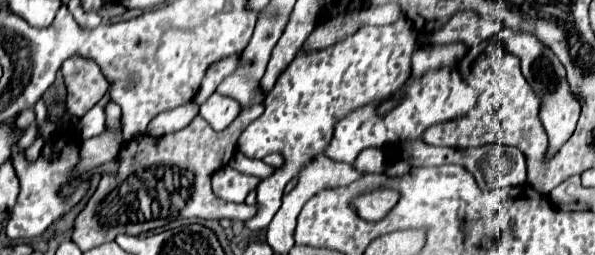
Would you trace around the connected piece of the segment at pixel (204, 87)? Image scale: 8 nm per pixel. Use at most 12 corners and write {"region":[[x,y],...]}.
{"region":[[221,58],[215,62],[201,82],[195,102],[203,104],[217,84],[233,74],[239,66],[237,58]]}

